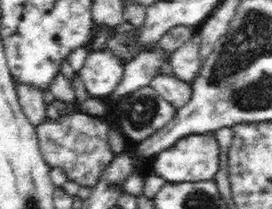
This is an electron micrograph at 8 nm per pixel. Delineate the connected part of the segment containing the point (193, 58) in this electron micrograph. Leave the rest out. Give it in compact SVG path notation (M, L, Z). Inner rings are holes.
M196 32L182 47L170 55L170 66L177 79L190 84L198 75L200 44L201 39Z

